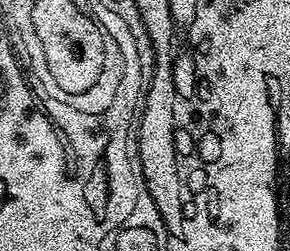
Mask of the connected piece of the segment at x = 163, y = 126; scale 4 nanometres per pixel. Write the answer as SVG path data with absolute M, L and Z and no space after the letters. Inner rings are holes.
M174 48L154 50L156 78L149 77L146 82L146 108L141 109L138 119L138 141L140 144L140 163L142 172L148 179L150 196L156 199L158 212L164 215L164 229L180 232L184 229L184 201L180 187L180 160L176 157L176 89L172 59Z

